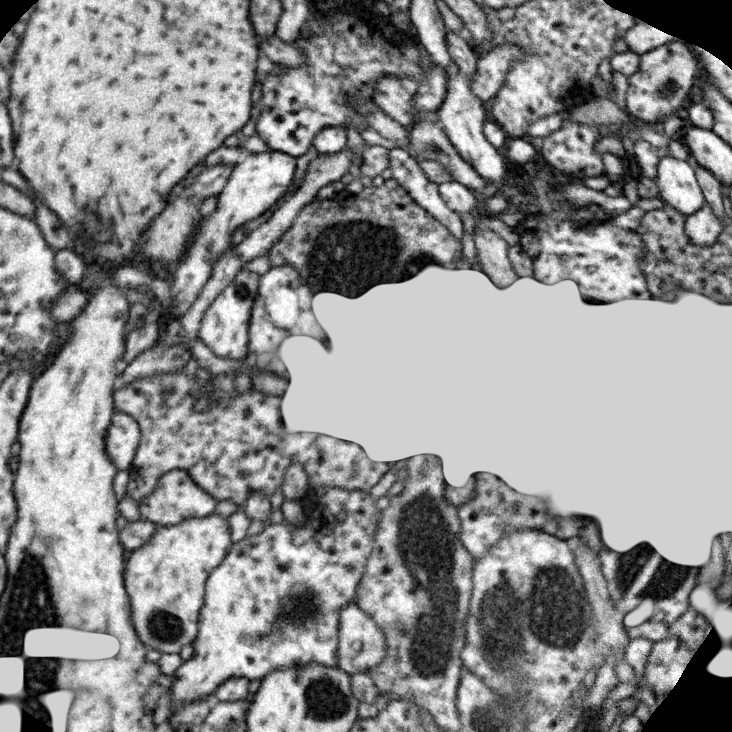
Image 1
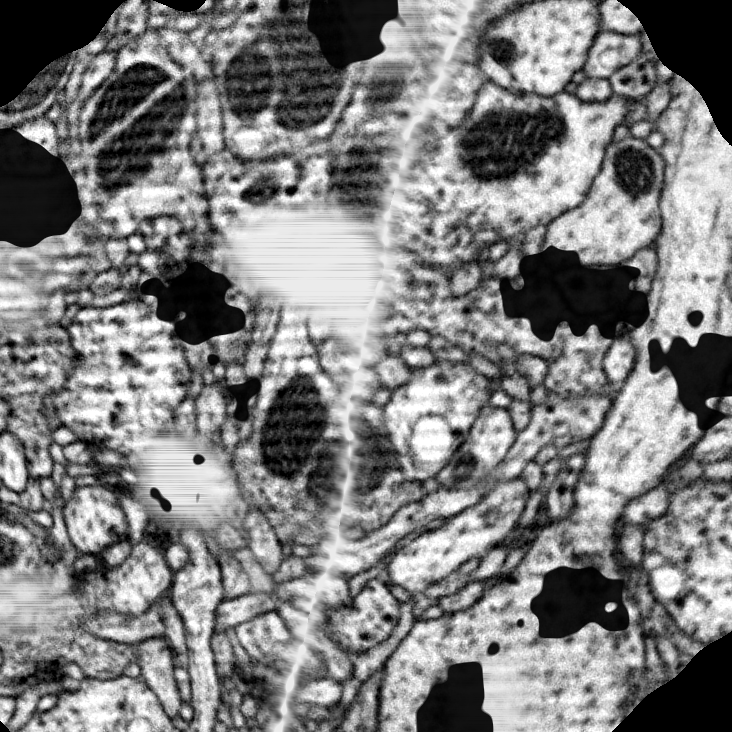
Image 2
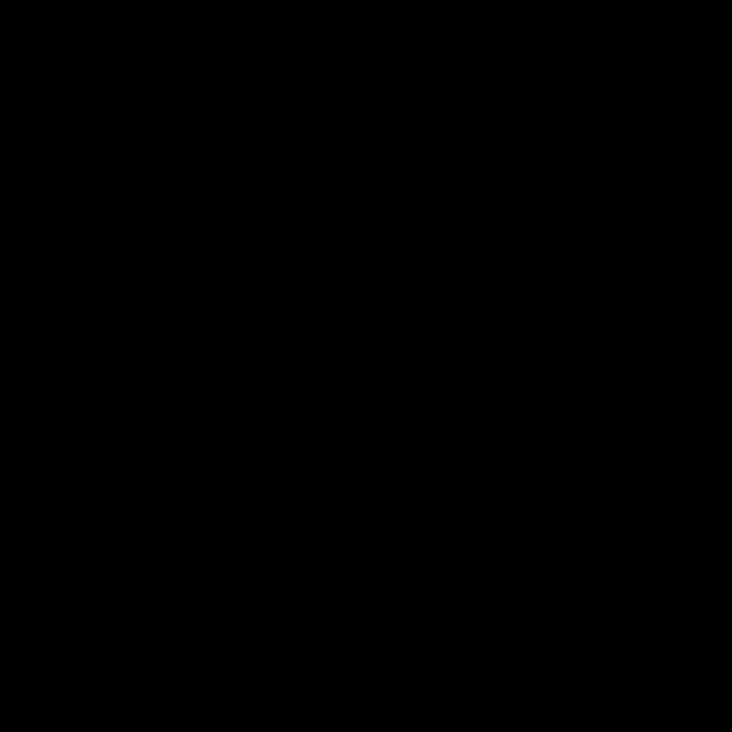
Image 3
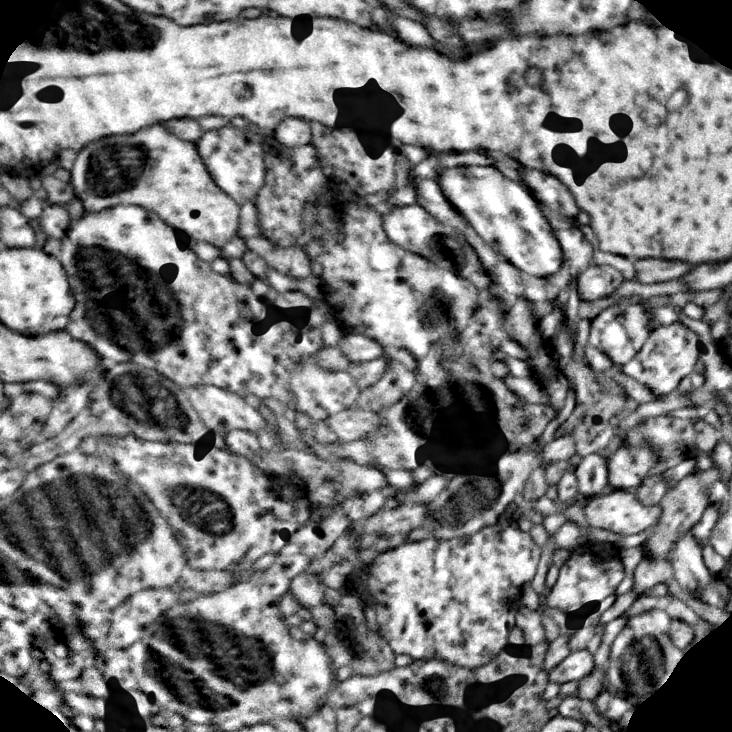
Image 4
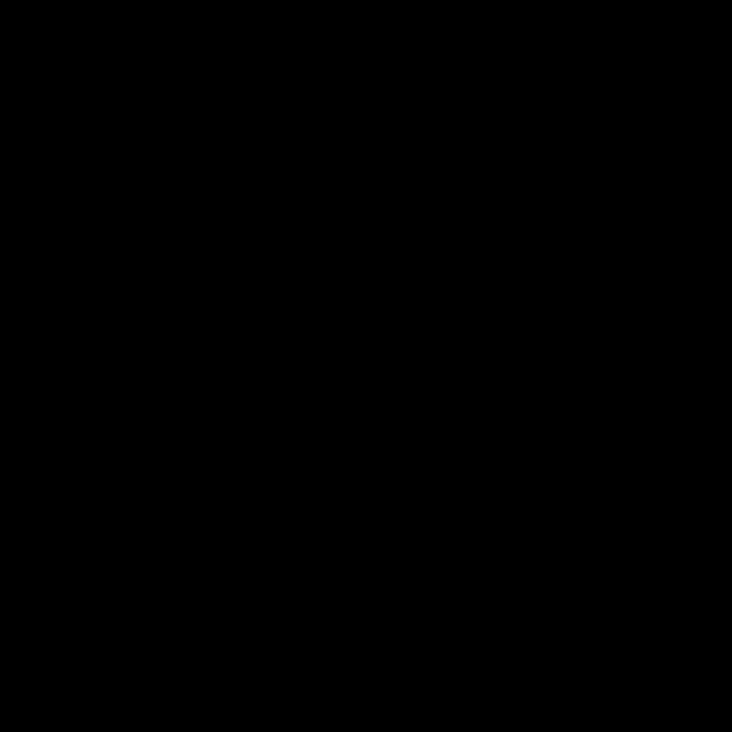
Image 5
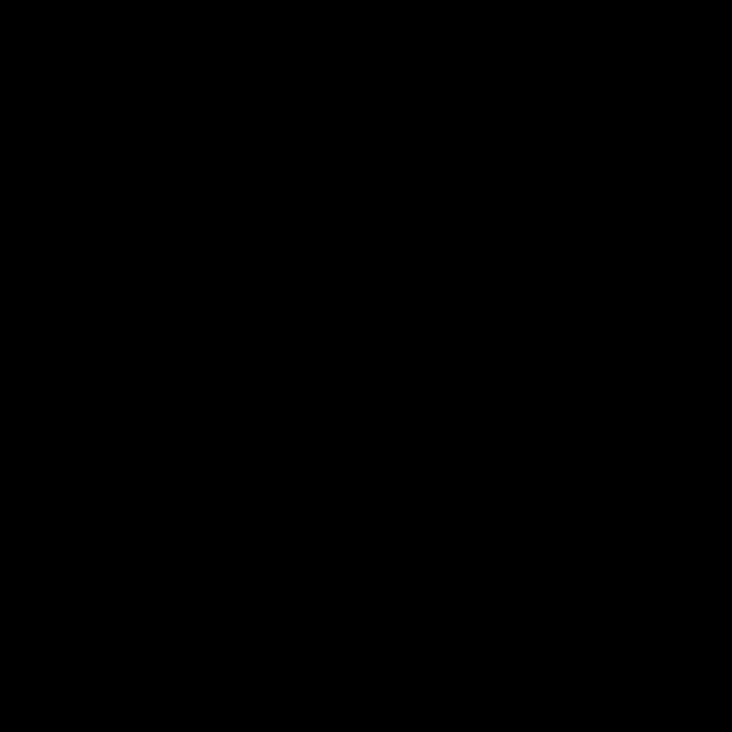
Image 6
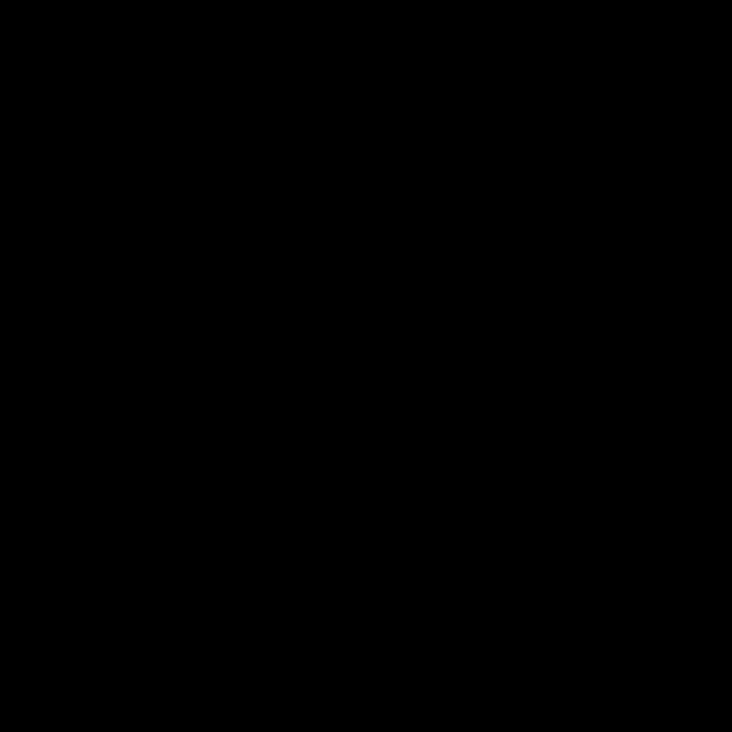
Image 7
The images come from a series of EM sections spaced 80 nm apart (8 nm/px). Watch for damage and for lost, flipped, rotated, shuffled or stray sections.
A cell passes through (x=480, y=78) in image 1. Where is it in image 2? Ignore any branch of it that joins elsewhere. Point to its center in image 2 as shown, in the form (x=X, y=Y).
(x=117, y=629)

